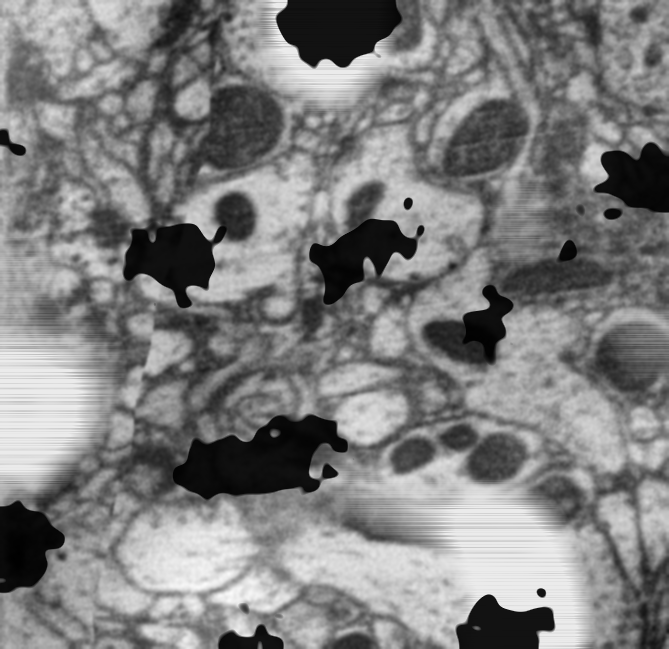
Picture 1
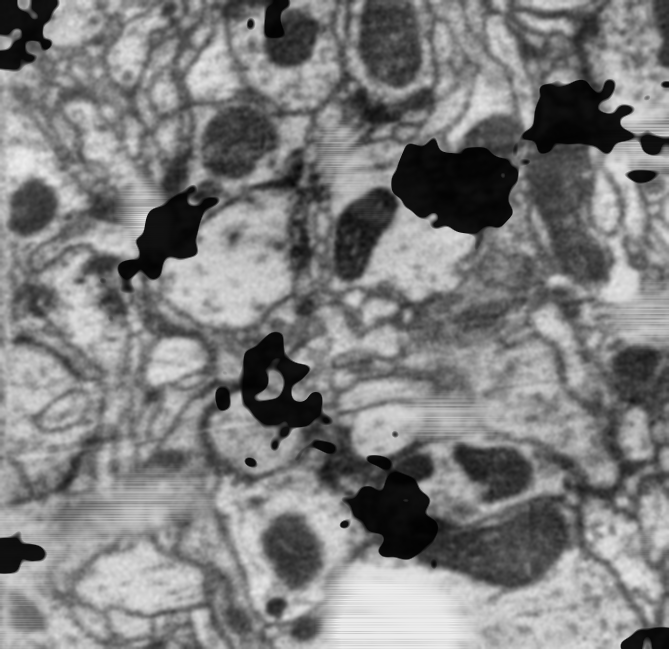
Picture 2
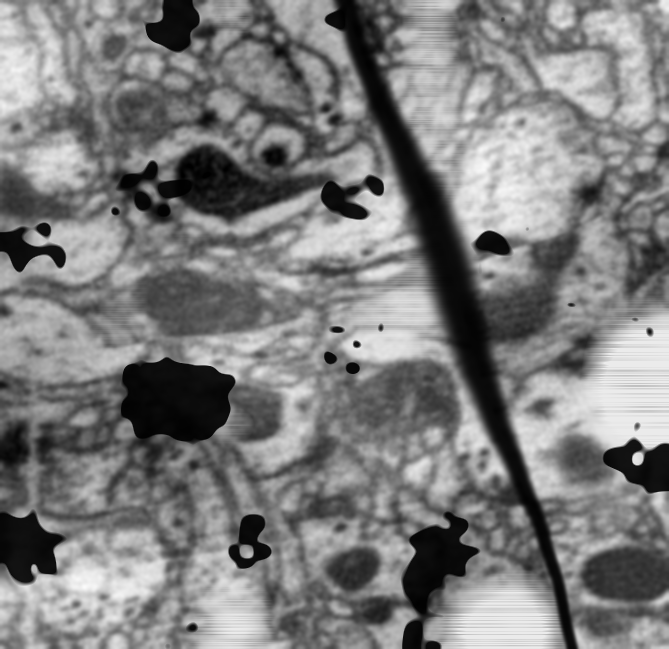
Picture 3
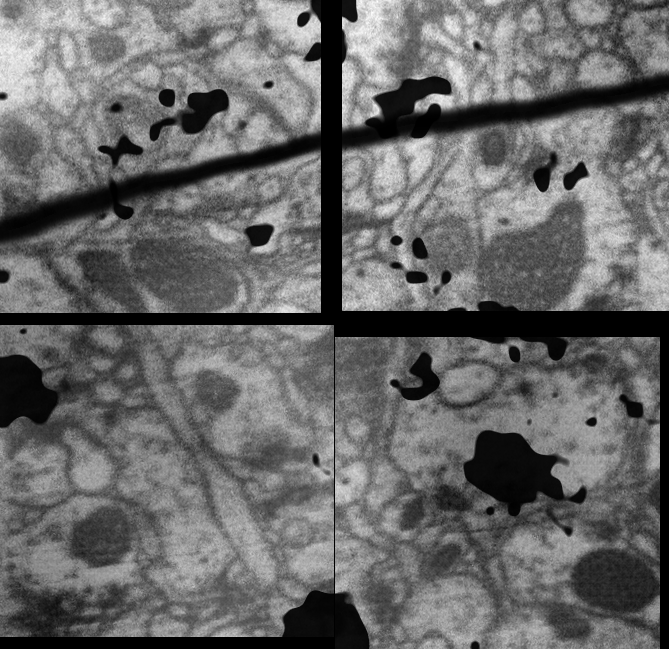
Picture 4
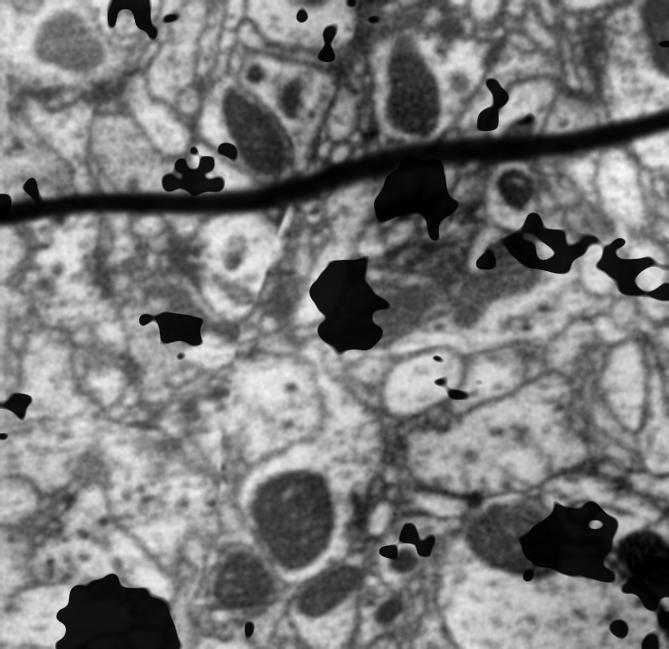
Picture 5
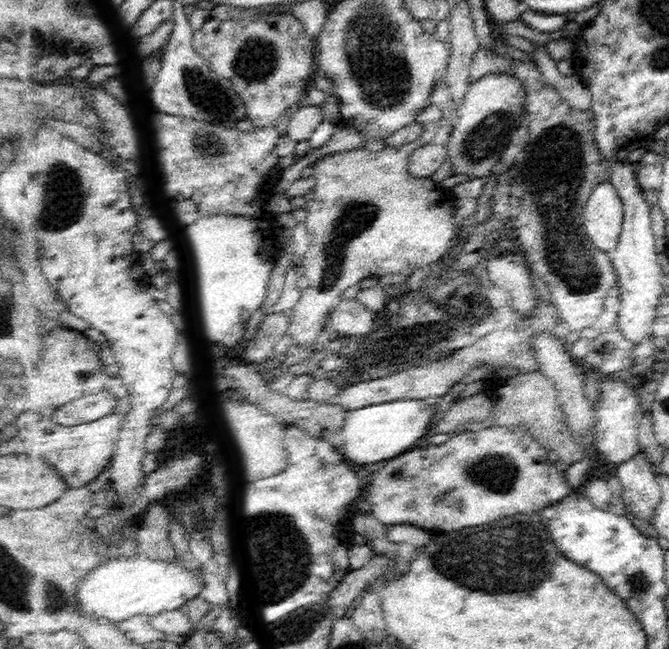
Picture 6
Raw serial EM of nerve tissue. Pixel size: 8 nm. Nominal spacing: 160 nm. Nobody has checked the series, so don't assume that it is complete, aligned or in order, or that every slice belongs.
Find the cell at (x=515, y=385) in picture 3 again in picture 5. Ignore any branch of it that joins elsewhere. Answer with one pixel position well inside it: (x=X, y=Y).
(x=415, y=383)

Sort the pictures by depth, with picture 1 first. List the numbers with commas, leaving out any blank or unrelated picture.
1, 2, 6, 5, 4, 3

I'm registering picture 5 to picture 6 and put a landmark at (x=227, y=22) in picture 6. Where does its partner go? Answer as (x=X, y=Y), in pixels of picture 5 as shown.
(x=263, y=46)

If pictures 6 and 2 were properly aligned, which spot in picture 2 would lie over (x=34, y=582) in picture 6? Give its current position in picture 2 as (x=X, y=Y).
(x=3, y=590)

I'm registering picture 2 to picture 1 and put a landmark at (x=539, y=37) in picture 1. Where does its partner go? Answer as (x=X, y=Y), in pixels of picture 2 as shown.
(x=536, y=56)

